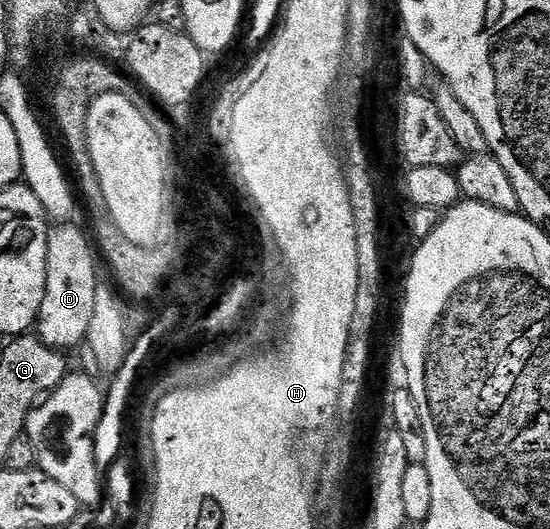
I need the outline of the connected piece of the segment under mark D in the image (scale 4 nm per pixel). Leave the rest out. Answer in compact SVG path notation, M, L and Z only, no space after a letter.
M68 221L53 226L48 232L48 264L46 265L46 297L42 297L40 316L36 318L35 334L40 340L51 347L69 349L85 342L90 329L90 320L94 317L94 301L96 300L96 266L98 255L93 244L73 224Z

